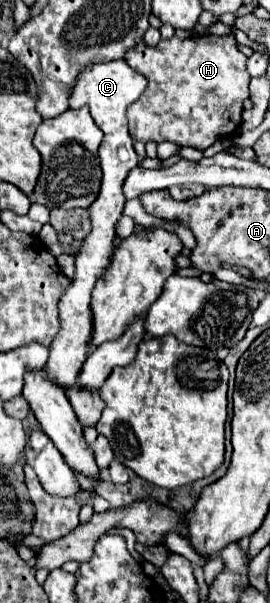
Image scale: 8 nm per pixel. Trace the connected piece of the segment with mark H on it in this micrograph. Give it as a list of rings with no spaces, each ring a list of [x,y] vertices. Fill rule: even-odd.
[[[234,33],[230,35],[204,35],[204,37],[190,37],[190,39],[178,39],[172,37],[168,41],[160,41],[158,47],[148,47],[144,43],[138,43],[130,53],[126,53],[126,63],[136,69],[138,73],[146,75],[148,87],[142,97],[130,105],[128,109],[128,121],[130,121],[130,135],[134,139],[146,141],[174,141],[182,147],[196,147],[206,149],[216,139],[222,139],[226,135],[236,135],[240,129],[240,115],[242,115],[242,103],[248,99],[248,83],[250,75],[246,71],[246,55],[238,49],[238,41]]]

